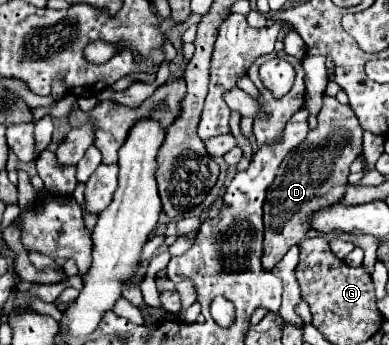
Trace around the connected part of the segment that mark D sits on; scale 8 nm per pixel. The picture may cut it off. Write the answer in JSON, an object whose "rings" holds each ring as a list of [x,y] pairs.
{"rings":[[[324,95],[324,105],[322,111],[318,113],[318,127],[308,133],[304,143],[300,143],[280,165],[280,173],[274,179],[274,183],[266,191],[266,201],[264,201],[264,257],[262,257],[262,267],[272,269],[284,253],[302,241],[302,237],[310,229],[310,221],[314,213],[322,211],[324,207],[336,205],[342,197],[346,177],[350,173],[350,163],[362,153],[362,127],[350,109],[350,105],[338,103],[336,97]]]}

